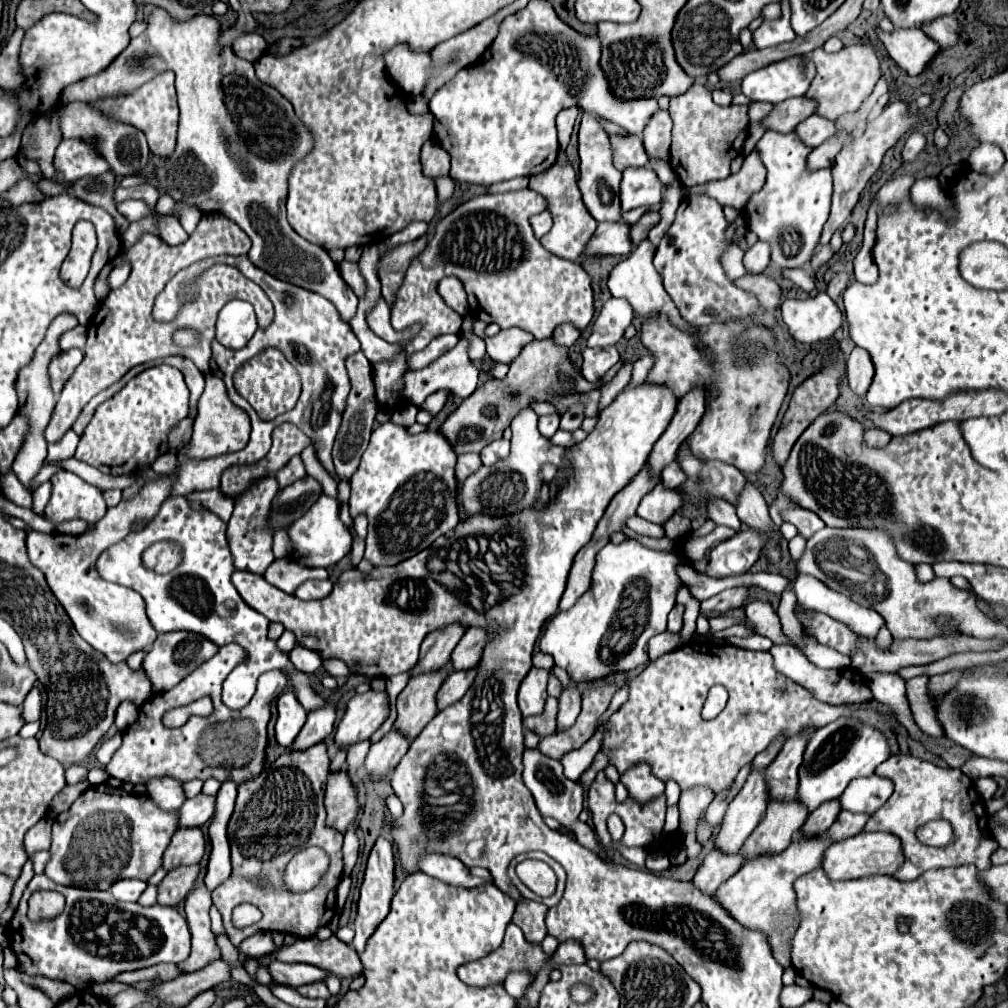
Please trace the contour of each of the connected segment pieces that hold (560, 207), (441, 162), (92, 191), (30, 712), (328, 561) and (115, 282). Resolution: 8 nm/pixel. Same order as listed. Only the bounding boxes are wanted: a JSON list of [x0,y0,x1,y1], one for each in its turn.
[[530,159,596,261],[422,141,450,179],[72,171,130,233],[22,685,42,721],[288,495,352,567],[110,263,130,289]]

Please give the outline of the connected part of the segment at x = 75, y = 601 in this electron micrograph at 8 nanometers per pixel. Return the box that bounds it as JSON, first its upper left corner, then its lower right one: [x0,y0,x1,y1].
[26,473,174,663]

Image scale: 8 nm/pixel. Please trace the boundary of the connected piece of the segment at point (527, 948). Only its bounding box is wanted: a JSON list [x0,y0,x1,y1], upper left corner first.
[458,923,552,987]

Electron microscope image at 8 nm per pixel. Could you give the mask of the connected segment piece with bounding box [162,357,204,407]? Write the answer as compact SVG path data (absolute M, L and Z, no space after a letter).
M166 357L166 359L162 359L162 363L172 365L172 367L180 369L180 371L184 373L186 385L188 385L188 389L190 389L190 407L196 407L196 401L200 399L202 389L204 389L204 375L192 365L190 359L182 359L182 357Z

